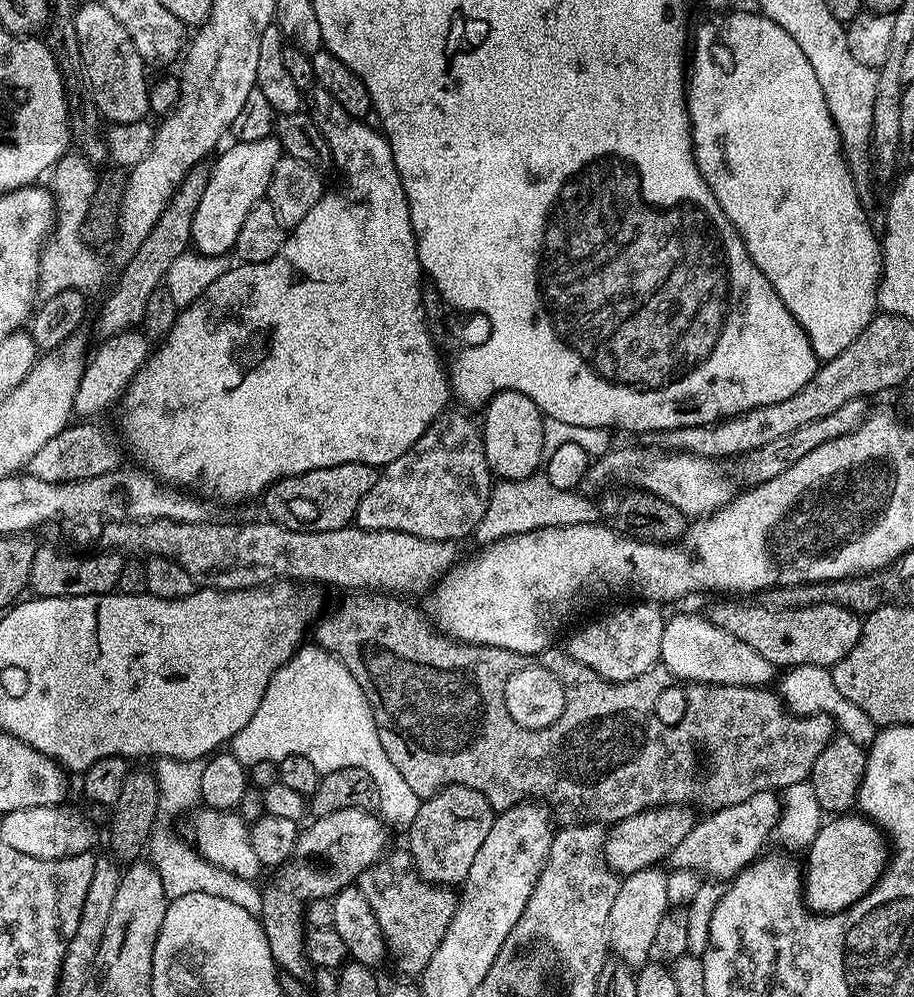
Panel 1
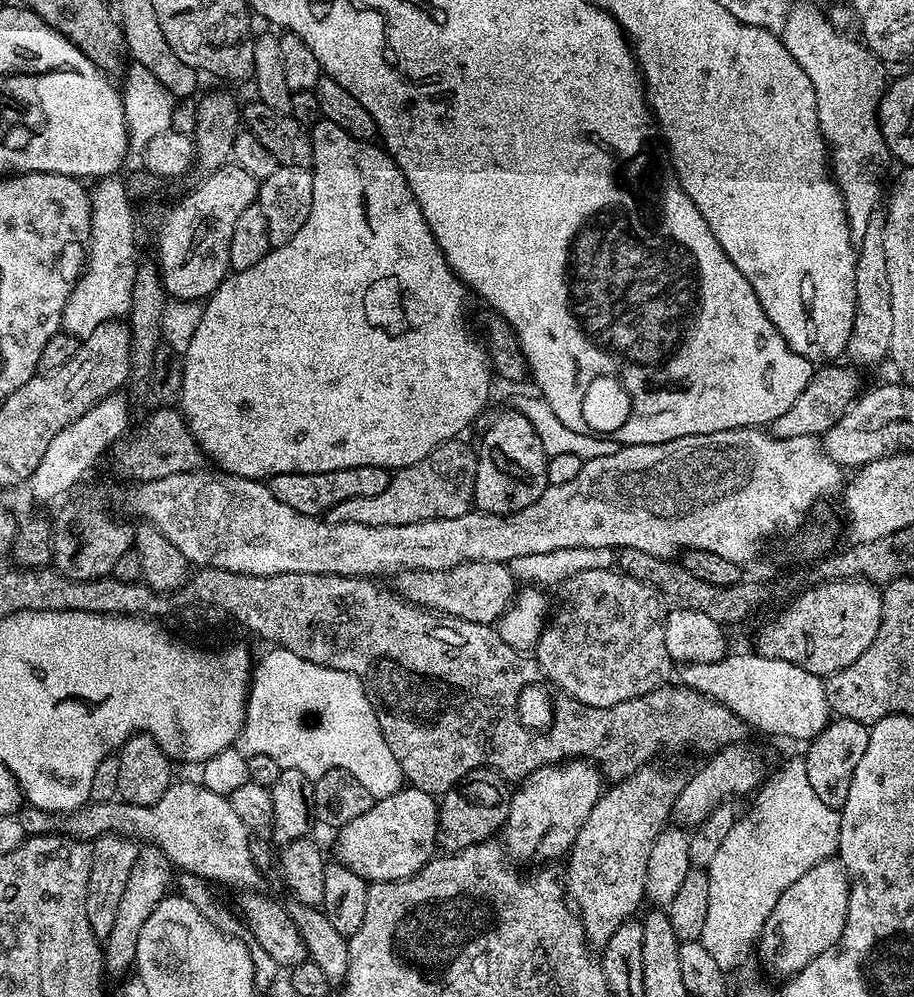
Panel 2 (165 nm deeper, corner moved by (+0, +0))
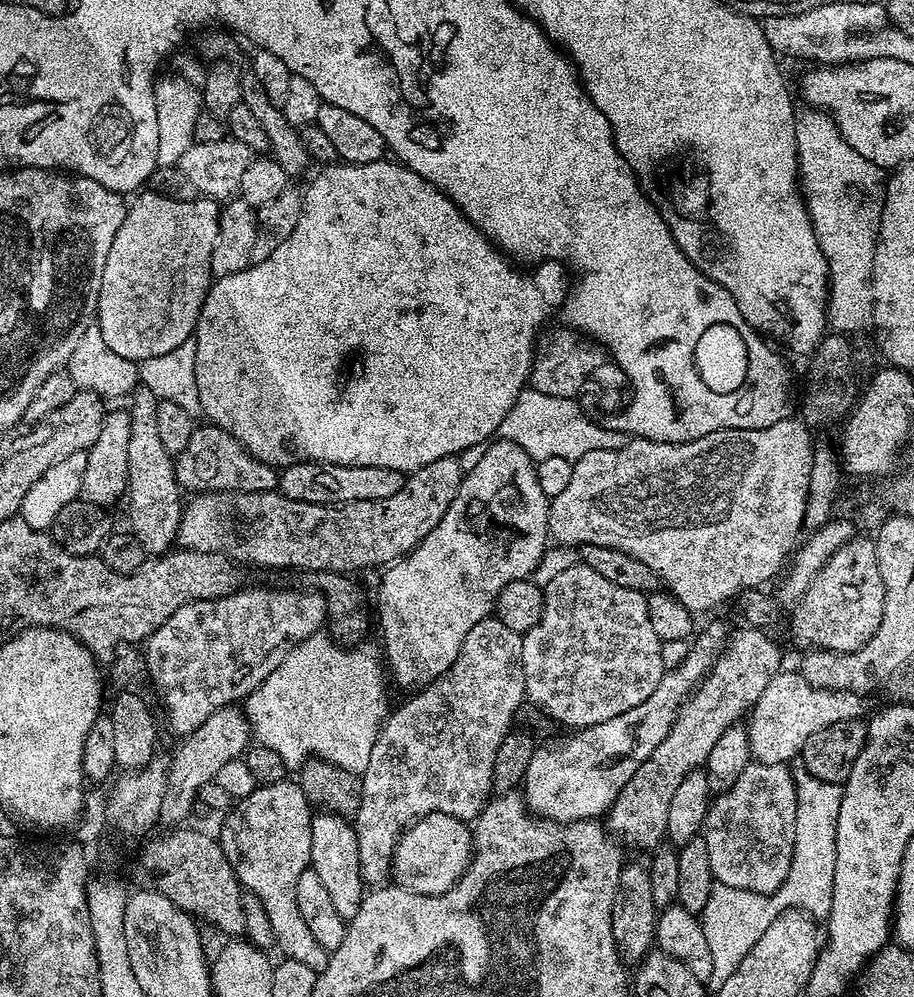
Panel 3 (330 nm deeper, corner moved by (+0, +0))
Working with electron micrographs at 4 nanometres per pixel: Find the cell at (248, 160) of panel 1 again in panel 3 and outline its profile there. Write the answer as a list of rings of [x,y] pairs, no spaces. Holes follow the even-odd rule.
[[[141,191],[135,197],[137,200],[127,205],[122,226],[118,226],[114,242],[110,242],[94,313],[94,324],[106,345],[120,357],[135,362],[158,358],[158,354],[176,350],[182,342],[193,339],[204,299],[214,283],[210,254],[214,254],[221,210],[221,205],[211,198],[175,200],[172,196],[148,191]]]

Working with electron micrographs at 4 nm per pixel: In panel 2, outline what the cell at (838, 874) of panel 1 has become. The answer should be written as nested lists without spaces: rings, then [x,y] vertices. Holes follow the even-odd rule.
[[[836,858],[818,862],[818,866],[806,870],[794,886],[785,890],[774,910],[770,910],[770,918],[766,918],[758,941],[761,958],[773,964],[781,972],[781,977],[802,972],[807,964],[819,960],[823,952],[830,950],[830,946],[842,938],[849,905],[850,885],[843,864]]]

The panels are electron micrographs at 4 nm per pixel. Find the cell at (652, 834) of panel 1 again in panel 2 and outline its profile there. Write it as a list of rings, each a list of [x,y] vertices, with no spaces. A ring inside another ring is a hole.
[[[748,742],[731,744],[718,752],[711,753],[704,768],[697,770],[693,776],[689,775],[682,786],[682,794],[672,807],[675,823],[680,826],[695,826],[701,824],[711,816],[715,808],[721,807],[731,796],[744,796],[755,793],[765,779],[764,760],[748,745]]]

